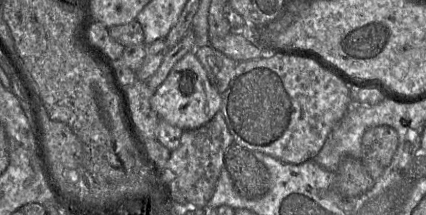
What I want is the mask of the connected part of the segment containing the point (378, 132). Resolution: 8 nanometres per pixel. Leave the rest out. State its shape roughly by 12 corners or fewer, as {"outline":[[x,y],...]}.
{"outline":[[389,125],[362,137],[362,163],[377,180],[399,144]]}

